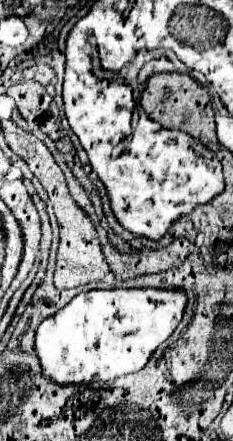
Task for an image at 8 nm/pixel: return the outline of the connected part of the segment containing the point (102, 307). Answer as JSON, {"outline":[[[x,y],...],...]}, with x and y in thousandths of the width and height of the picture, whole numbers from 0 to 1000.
{"outline":[[[403,655],[326,669],[283,696],[223,719],[189,723],[163,741],[146,796],[163,805],[180,850],[249,873],[472,864],[549,846],[601,841],[644,805],[747,755],[798,696],[790,660],[687,660],[687,655]]]}

